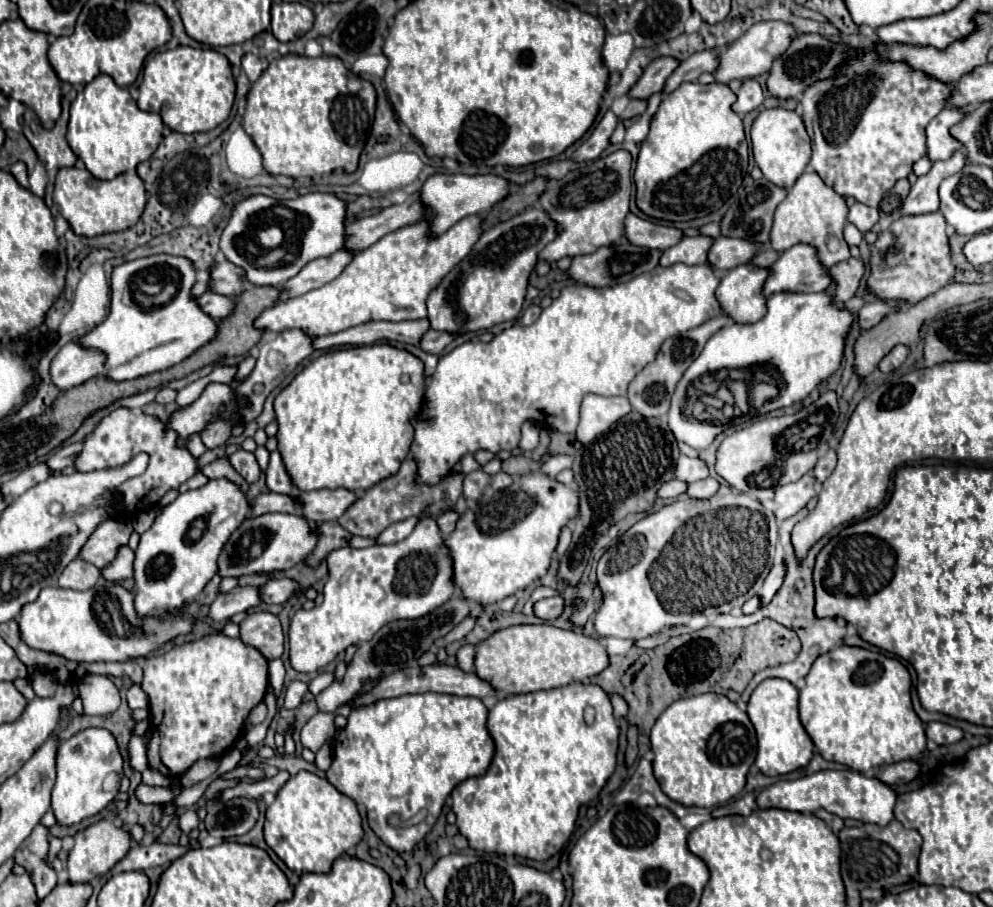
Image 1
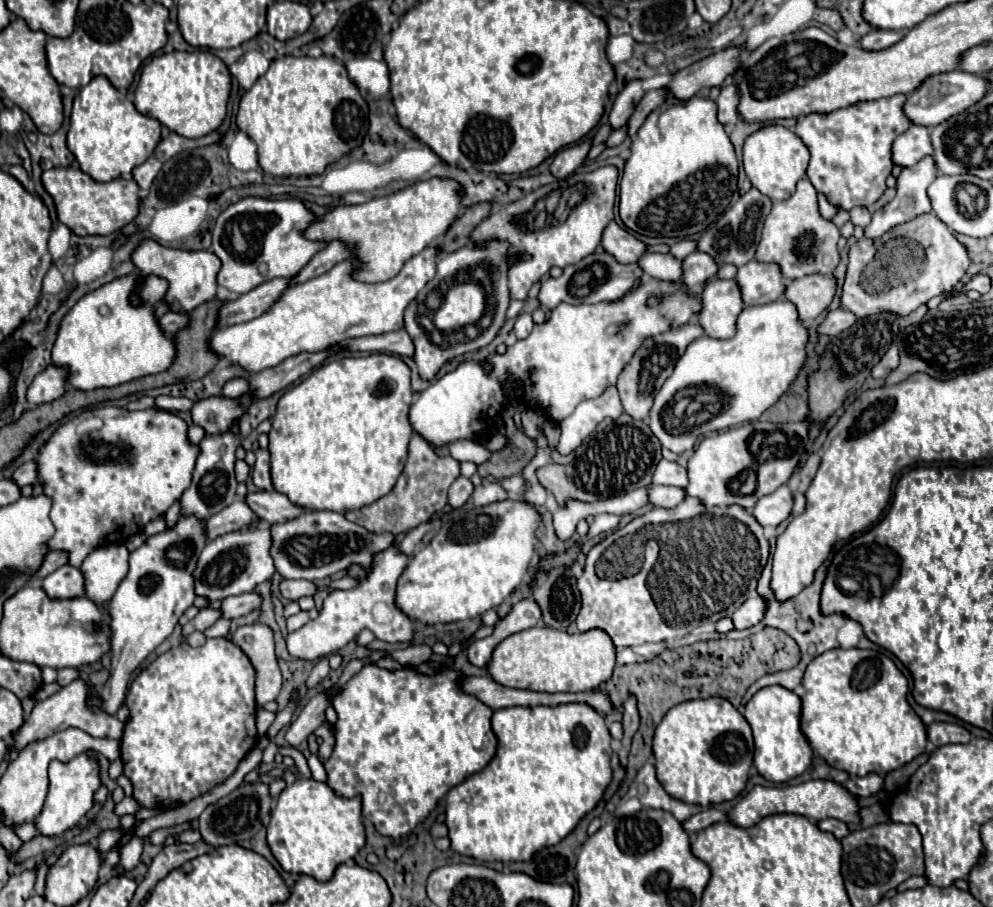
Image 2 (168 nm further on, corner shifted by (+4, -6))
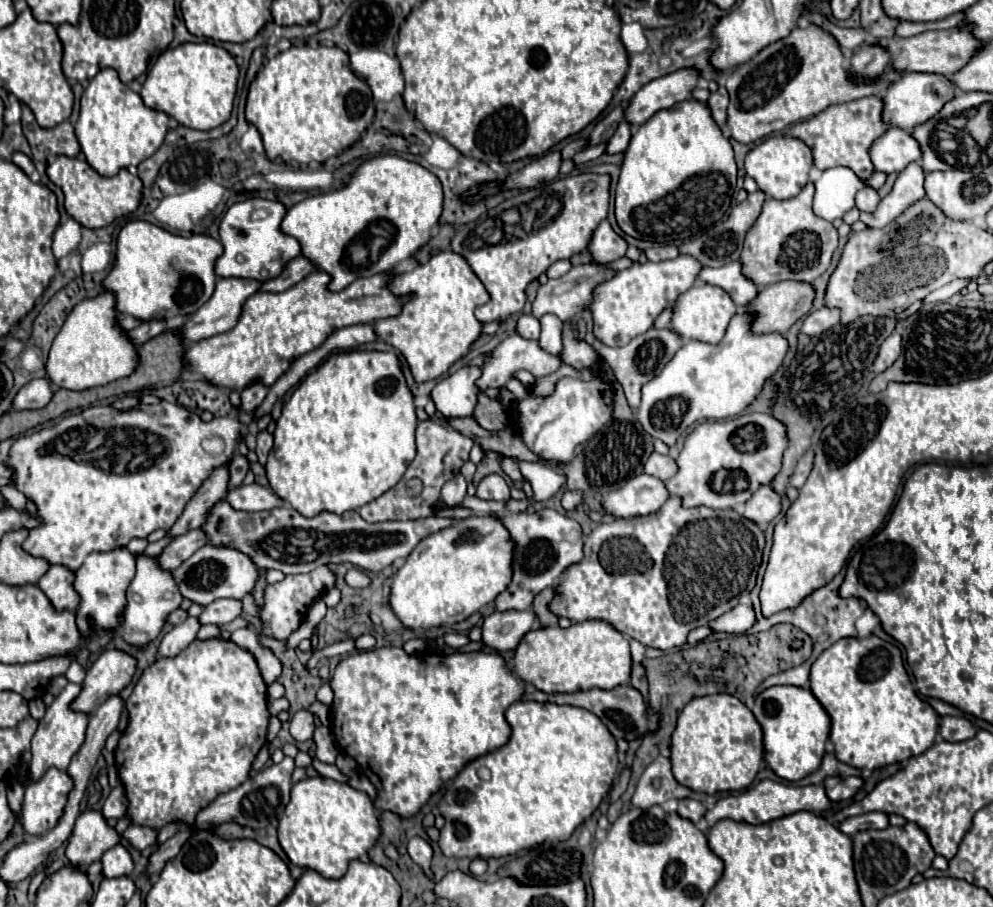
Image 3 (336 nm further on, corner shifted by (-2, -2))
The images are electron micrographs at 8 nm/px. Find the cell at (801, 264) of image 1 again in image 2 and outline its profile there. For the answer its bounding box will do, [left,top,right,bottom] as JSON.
[736,260,784,306]

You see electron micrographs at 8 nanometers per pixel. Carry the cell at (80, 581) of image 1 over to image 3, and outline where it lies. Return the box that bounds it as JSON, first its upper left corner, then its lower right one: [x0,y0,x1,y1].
[38,566,80,610]

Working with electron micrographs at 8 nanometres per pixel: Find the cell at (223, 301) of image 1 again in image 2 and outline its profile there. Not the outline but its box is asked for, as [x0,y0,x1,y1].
[160,312,188,336]

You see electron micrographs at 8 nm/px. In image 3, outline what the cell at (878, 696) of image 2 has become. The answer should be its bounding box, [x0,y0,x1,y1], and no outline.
[810,636,938,772]

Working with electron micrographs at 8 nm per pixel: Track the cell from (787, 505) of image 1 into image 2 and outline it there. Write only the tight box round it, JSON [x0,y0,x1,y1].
[752,486,792,526]

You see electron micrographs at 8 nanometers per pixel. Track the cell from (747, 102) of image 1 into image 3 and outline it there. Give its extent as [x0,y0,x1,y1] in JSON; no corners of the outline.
[708,86,728,130]

